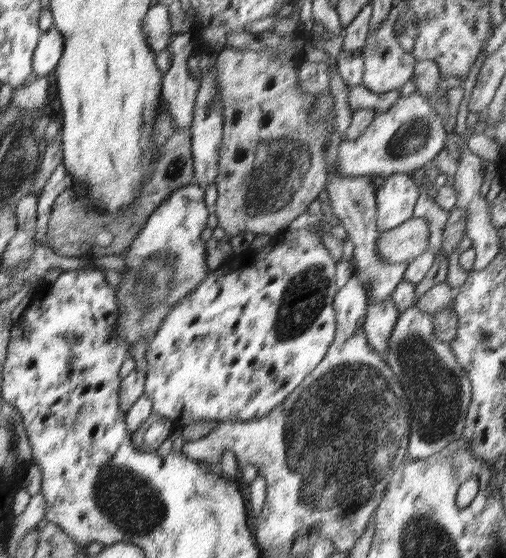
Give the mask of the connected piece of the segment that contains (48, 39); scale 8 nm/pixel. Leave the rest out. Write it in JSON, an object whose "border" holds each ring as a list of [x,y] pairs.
{"border":[[[52,27],[41,33],[31,62],[34,74],[44,77],[48,72],[55,70],[63,50],[63,36],[57,28]]]}

